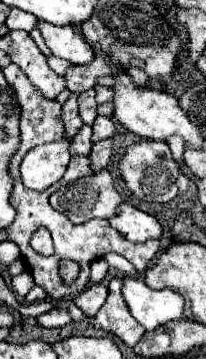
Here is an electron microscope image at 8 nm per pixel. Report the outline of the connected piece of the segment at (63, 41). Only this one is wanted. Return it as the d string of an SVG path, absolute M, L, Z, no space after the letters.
M38 19L36 27L40 29L46 45L50 47L50 51L56 57L62 57L74 65L84 65L84 63L90 63L94 59L92 47L70 25L58 27L58 25L42 23Z

